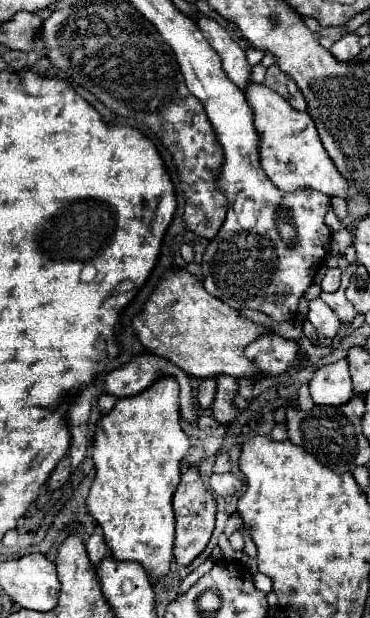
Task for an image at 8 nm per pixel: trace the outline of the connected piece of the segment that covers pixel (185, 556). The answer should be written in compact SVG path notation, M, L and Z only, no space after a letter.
M196 468L182 470L182 482L174 492L174 514L176 514L174 558L180 566L188 566L206 548L214 530L214 518L216 518L216 500L204 486Z

